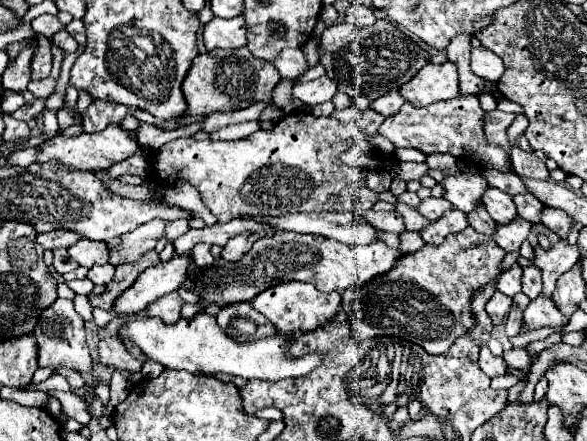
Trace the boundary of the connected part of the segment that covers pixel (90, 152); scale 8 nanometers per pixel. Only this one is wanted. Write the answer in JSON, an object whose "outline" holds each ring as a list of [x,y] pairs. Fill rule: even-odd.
{"outline":[[[109,124],[105,130],[93,132],[93,134],[85,134],[85,132],[79,134],[79,136],[57,134],[55,138],[47,140],[39,148],[39,152],[35,156],[35,162],[57,162],[59,166],[69,168],[69,170],[95,170],[95,168],[109,168],[109,166],[133,156],[137,148],[139,148],[137,140],[133,140],[117,124]]]}

